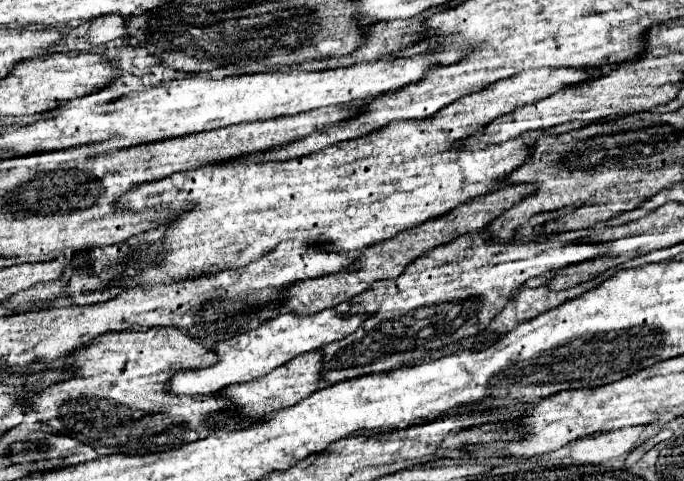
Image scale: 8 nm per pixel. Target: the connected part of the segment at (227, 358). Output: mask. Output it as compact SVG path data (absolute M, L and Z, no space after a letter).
M325 309L313 315L297 317L293 313L281 313L275 319L265 321L253 331L239 333L231 339L219 341L213 353L219 357L219 361L205 369L181 369L175 371L175 375L169 379L169 395L209 395L219 391L219 387L227 387L231 383L243 383L247 379L255 379L259 375L267 375L267 371L287 363L289 359L315 351L327 343L339 341L353 333L361 323L365 315L339 315L333 309Z

